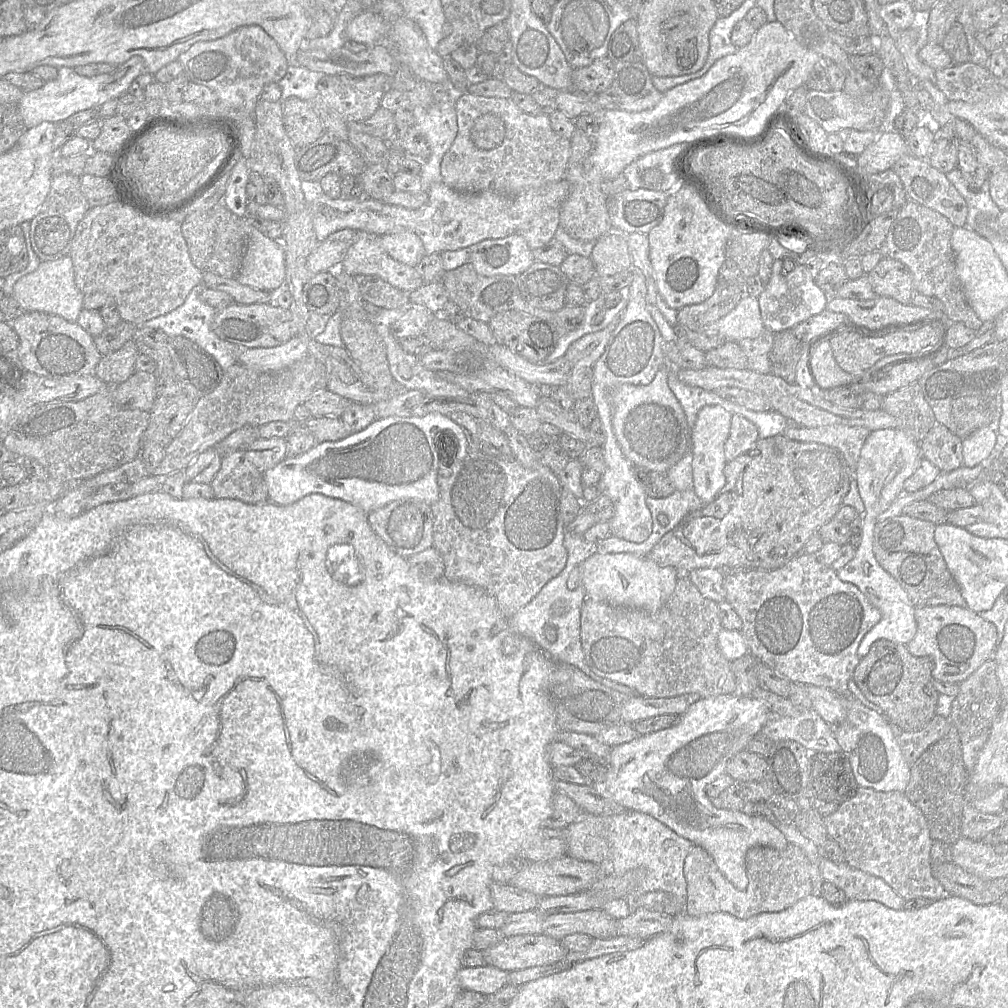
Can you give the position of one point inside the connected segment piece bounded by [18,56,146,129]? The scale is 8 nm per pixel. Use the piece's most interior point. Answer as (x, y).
(57, 100)

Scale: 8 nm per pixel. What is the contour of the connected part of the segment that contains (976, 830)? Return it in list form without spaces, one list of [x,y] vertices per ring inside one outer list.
[[[966,802],[962,811],[961,836],[980,841],[1003,824],[999,814],[981,813],[970,802]]]

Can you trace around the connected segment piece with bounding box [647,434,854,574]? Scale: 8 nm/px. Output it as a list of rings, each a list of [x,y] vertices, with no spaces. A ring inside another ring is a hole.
[[[784,434],[759,439],[749,451],[726,463],[724,468],[725,486],[718,492],[714,500],[704,504],[700,509],[692,511],[671,531],[666,533],[648,554],[648,558],[660,566],[675,567],[680,574],[686,574],[699,568],[716,568],[729,570],[776,570],[783,567],[793,557],[800,554],[805,543],[815,535],[818,529],[834,518],[843,505],[843,498],[850,490],[850,481],[854,471],[849,468],[843,454],[836,448],[819,443],[799,442],[787,438]]]

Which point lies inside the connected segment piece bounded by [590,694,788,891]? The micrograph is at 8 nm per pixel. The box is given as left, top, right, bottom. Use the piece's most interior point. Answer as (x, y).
(664, 774)

